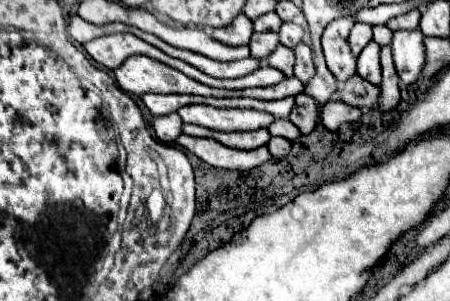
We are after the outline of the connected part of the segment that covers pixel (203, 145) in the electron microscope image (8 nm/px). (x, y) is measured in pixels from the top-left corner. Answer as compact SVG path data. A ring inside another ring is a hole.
M180 135L176 145L184 147L186 151L200 157L204 163L218 167L218 169L250 171L272 159L266 145L258 147L254 151L240 151L240 149L226 147L226 145L218 143L216 139L202 139L202 137L190 137L190 135Z

